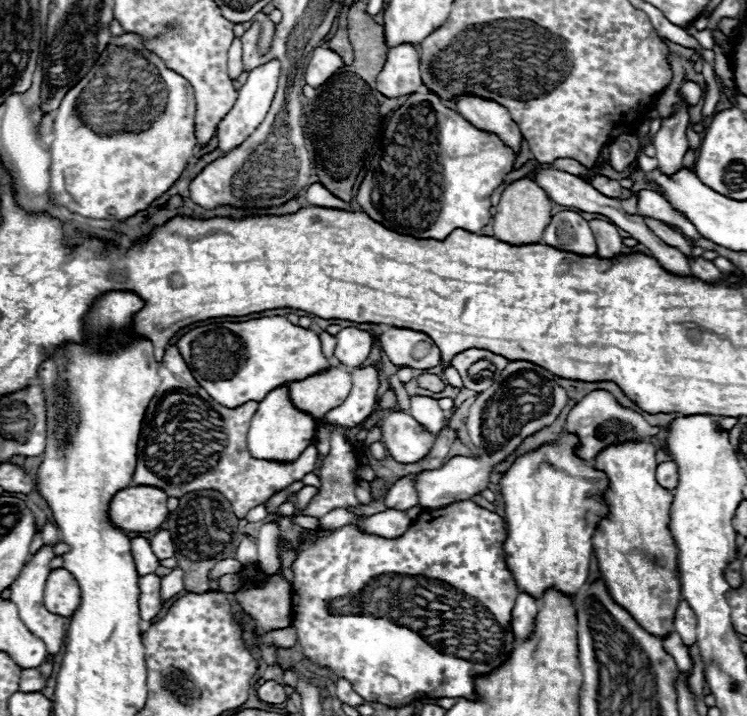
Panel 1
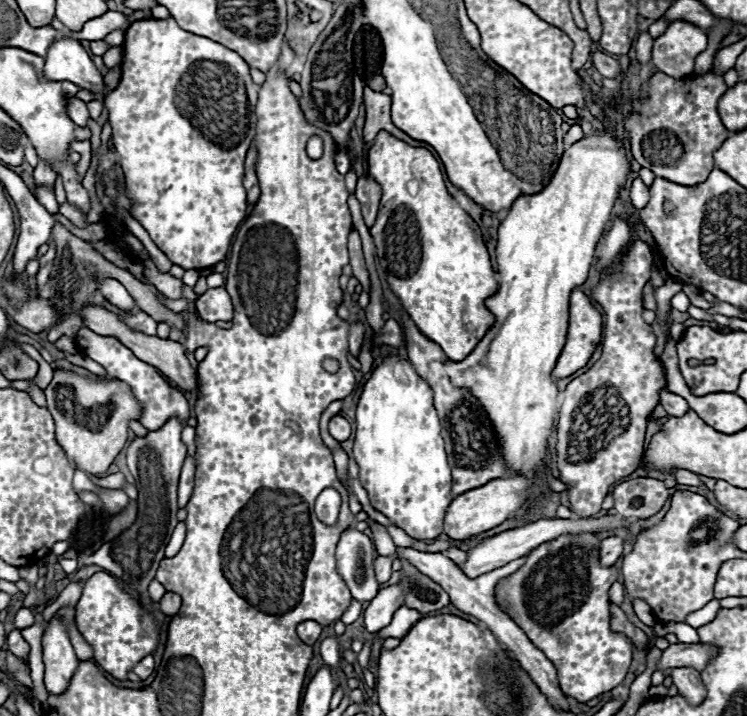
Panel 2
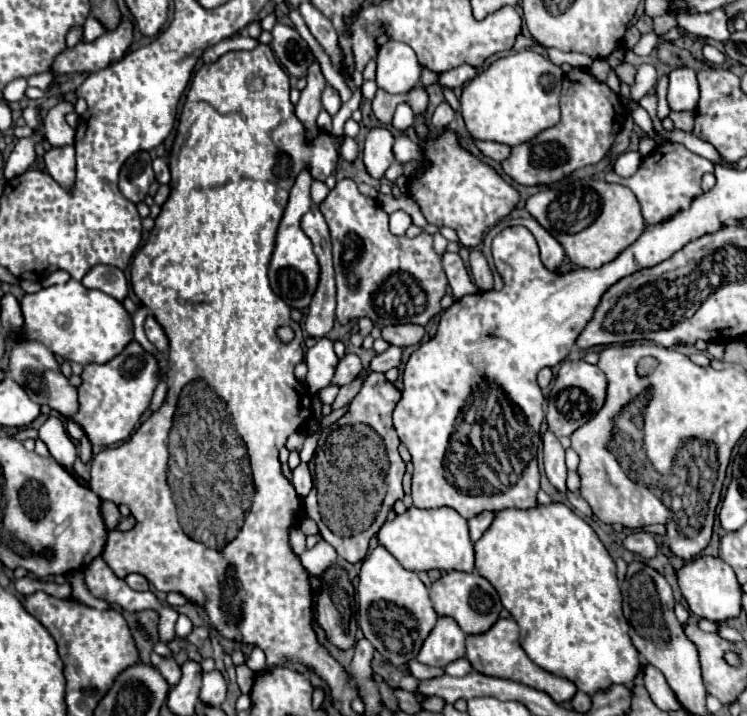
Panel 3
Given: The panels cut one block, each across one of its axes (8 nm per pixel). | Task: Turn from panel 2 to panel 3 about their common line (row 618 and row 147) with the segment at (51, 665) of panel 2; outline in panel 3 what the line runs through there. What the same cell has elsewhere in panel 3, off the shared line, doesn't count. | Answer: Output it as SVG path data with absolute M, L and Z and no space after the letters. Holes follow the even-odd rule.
M72 102L56 104L44 118L44 134L52 148L62 148L74 144L74 130L66 124L64 116L74 110Z

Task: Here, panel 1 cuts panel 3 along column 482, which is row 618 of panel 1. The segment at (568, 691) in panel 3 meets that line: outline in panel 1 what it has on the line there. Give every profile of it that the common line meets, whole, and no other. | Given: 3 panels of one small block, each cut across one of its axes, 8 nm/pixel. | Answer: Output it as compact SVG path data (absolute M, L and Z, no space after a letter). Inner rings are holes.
M616 444L606 448L594 458L594 468L606 472L610 478L610 486L604 492L604 500L610 506L610 514L600 520L592 546L598 558L600 576L606 584L612 600L622 606L648 634L666 638L674 630L674 614L682 600L680 596L680 578L678 578L678 548L670 534L670 506L674 502L674 494L662 488L656 480L656 448L652 444Z

